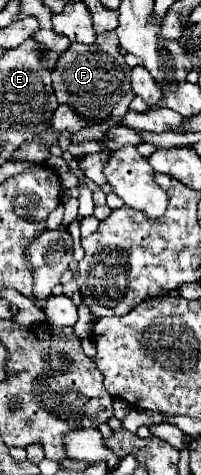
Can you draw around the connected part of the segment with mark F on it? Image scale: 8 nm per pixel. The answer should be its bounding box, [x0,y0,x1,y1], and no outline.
[51,32,131,120]

